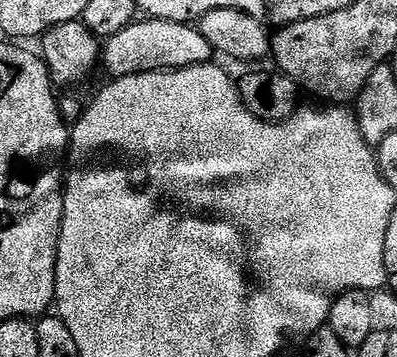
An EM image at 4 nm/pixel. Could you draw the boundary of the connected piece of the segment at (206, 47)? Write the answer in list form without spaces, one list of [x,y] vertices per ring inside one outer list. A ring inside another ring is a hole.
[[[153,18],[135,19],[133,24],[120,30],[120,34],[109,37],[100,48],[100,64],[103,69],[106,67],[107,77],[110,78],[200,66],[211,63],[215,56],[208,38],[204,38],[204,34],[200,34],[193,23],[181,24]]]

